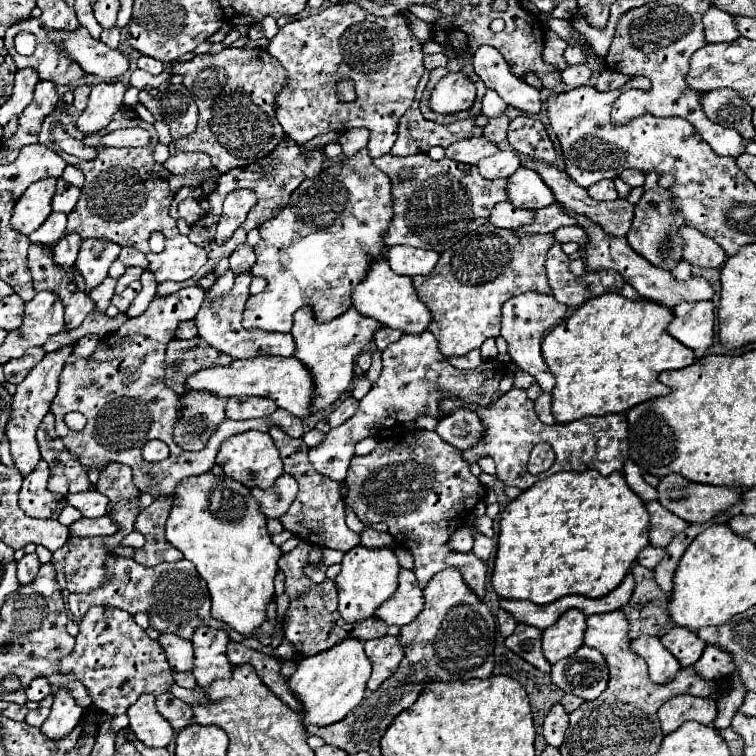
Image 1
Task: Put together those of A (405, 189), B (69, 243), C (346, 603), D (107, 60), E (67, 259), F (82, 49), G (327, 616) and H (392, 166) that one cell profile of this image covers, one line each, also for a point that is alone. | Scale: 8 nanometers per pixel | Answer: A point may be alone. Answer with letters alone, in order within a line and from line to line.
A H
B E
C
D F
G

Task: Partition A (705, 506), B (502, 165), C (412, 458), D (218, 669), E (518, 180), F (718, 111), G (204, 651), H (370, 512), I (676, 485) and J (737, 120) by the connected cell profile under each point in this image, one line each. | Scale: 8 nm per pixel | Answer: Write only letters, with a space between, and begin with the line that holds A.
A I
B
C H
D G
E
F J

